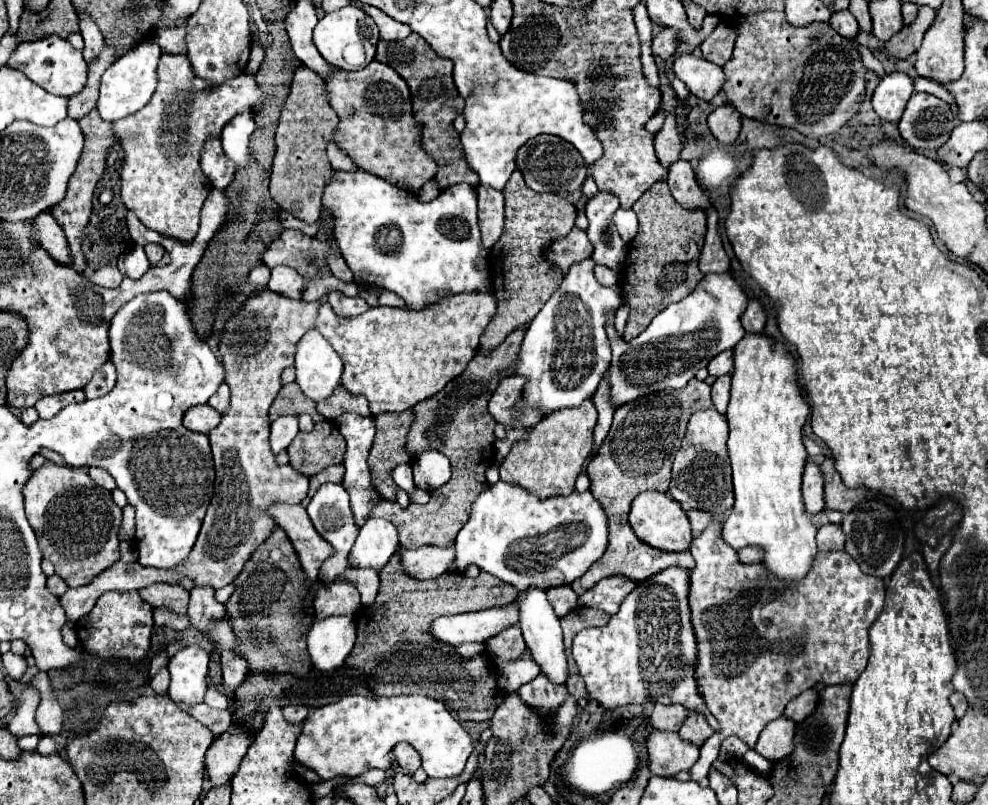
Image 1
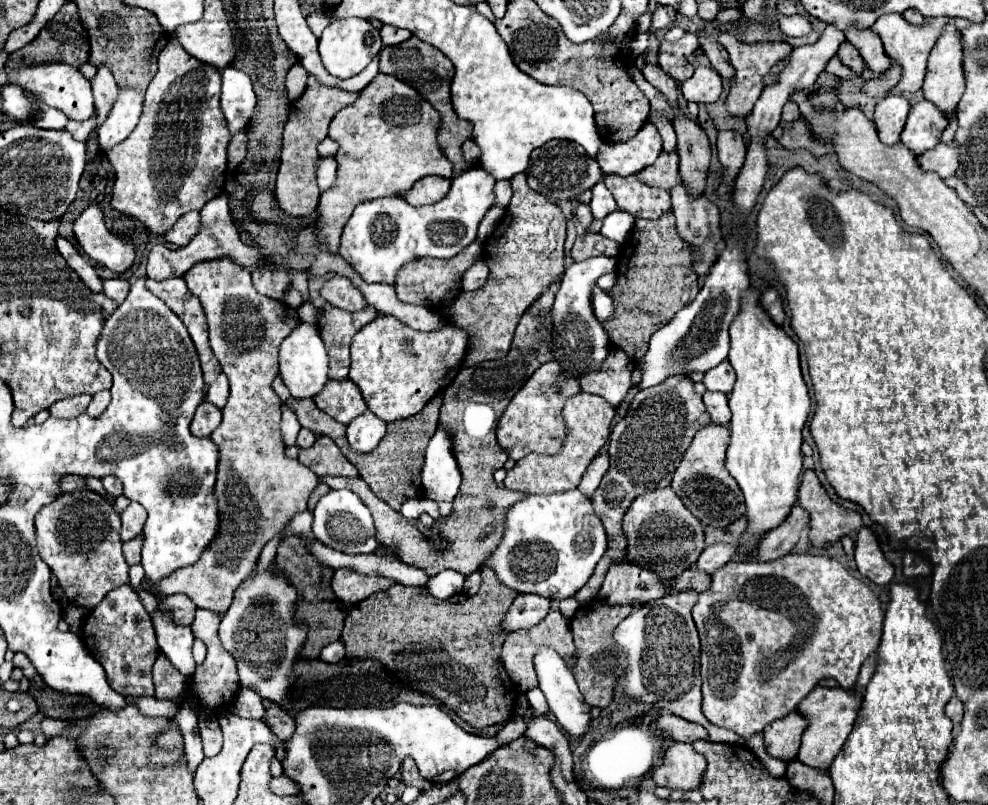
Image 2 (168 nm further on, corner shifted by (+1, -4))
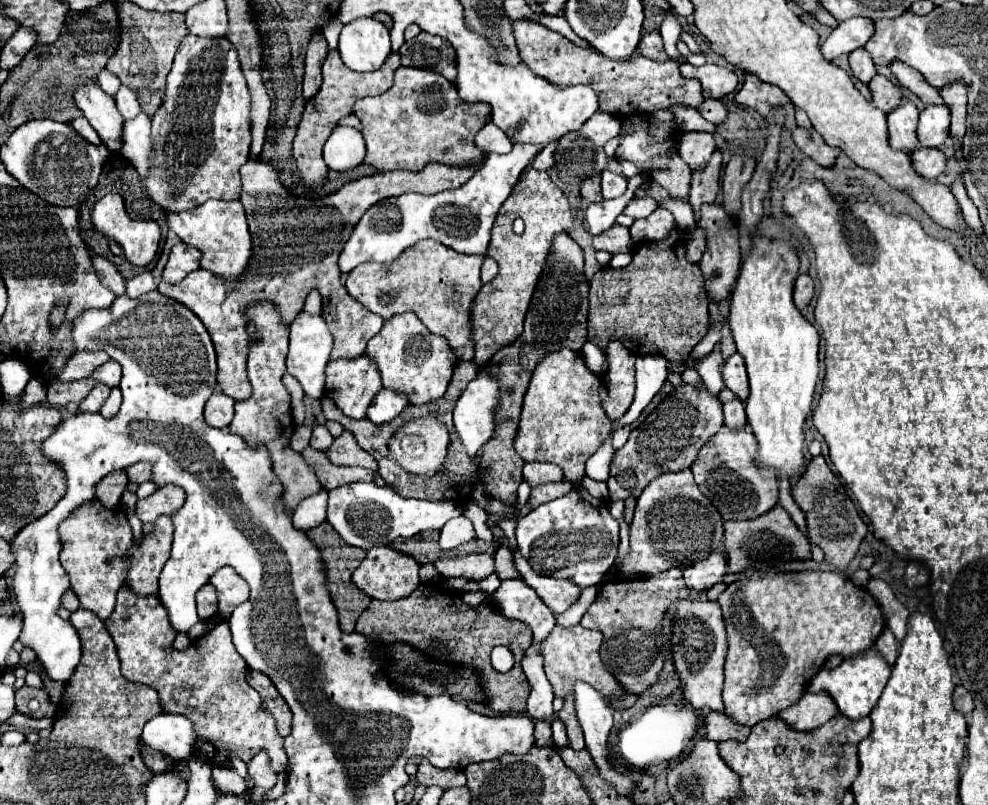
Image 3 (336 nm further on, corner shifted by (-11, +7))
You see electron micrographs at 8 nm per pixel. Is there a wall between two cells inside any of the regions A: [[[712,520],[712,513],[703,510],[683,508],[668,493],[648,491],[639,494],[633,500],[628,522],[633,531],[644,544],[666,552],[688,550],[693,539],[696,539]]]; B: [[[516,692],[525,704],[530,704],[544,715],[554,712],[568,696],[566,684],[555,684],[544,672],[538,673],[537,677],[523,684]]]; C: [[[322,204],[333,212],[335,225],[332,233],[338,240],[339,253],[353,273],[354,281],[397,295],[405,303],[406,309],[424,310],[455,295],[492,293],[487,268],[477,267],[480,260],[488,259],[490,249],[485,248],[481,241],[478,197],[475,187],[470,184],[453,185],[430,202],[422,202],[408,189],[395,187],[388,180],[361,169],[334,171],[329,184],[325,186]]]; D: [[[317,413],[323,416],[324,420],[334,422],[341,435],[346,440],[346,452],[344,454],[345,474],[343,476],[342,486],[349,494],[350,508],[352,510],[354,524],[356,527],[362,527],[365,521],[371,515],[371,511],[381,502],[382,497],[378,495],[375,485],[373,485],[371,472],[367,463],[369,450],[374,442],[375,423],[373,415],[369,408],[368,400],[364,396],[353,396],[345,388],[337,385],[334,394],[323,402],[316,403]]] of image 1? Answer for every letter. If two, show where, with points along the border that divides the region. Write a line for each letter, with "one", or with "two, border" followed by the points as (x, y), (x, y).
A: two, border (684, 508), (683, 511), (688, 520), (693, 538)
B: one
C: one
D: two, border (370, 415), (345, 412), (341, 413), (333, 421)

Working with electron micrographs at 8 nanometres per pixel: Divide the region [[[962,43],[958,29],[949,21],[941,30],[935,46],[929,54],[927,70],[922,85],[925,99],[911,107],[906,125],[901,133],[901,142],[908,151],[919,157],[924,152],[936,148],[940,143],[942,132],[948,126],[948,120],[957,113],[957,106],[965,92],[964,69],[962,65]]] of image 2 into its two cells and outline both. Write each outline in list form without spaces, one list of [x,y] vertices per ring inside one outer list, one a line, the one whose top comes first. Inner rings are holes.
[[[951,20],[941,30],[935,46],[930,51],[927,70],[925,70],[925,78],[921,88],[922,92],[924,92],[925,99],[940,109],[941,115],[944,115],[947,121],[952,118],[954,113],[957,113],[957,106],[965,92],[962,55],[963,50],[960,34]]]
[[[924,99],[911,107],[906,125],[901,133],[901,142],[908,151],[919,157],[936,148],[948,121],[940,109]]]

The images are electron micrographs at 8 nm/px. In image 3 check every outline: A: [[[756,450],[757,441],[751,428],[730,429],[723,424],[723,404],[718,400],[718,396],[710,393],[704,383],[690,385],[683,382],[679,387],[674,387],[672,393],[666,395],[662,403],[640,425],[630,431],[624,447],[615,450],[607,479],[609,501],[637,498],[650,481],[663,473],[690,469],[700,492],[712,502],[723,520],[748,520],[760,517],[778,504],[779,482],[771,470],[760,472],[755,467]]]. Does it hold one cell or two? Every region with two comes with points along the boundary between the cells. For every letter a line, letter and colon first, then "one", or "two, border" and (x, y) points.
A: two, border (722, 423), (715, 434), (699, 449), (689, 468)

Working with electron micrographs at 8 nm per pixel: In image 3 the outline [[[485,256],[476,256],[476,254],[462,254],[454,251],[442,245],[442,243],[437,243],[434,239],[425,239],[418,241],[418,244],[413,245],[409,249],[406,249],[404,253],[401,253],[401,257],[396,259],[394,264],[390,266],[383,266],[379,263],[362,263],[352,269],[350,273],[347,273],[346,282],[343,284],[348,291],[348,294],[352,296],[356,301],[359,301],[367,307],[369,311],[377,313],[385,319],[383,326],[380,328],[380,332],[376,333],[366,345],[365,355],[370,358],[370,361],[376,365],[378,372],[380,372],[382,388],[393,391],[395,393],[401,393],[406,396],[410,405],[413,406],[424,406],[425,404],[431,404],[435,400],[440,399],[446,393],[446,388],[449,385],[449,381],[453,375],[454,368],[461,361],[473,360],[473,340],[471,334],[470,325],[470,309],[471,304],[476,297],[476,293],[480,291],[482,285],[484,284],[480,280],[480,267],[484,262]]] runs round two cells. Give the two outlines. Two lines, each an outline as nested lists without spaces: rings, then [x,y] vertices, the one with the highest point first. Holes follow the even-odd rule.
[[[425,239],[406,249],[404,253],[401,253],[401,257],[390,266],[372,262],[356,266],[350,273],[347,273],[348,278],[343,285],[350,296],[385,320],[400,313],[414,312],[430,332],[448,339],[449,345],[452,346],[461,361],[469,361],[473,360],[474,345],[471,334],[470,309],[476,293],[484,284],[480,281],[480,267],[482,267],[484,259],[485,256],[458,253],[442,243],[437,243],[434,239]]]
[[[404,312],[384,321],[380,332],[366,345],[365,355],[380,372],[382,388],[406,396],[410,405],[424,406],[440,399],[461,359],[448,339],[430,332],[414,312]]]

